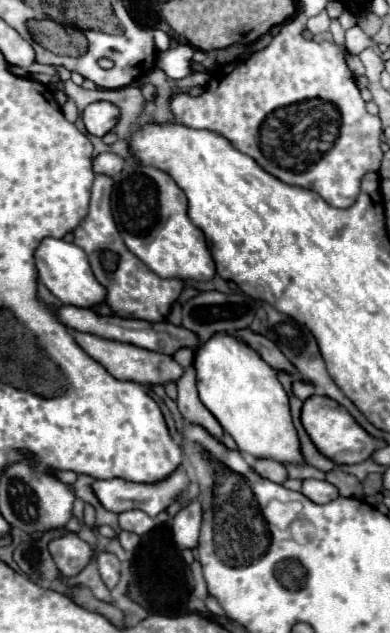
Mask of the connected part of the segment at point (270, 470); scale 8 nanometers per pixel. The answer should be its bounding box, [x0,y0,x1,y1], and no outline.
[254,460,288,484]

